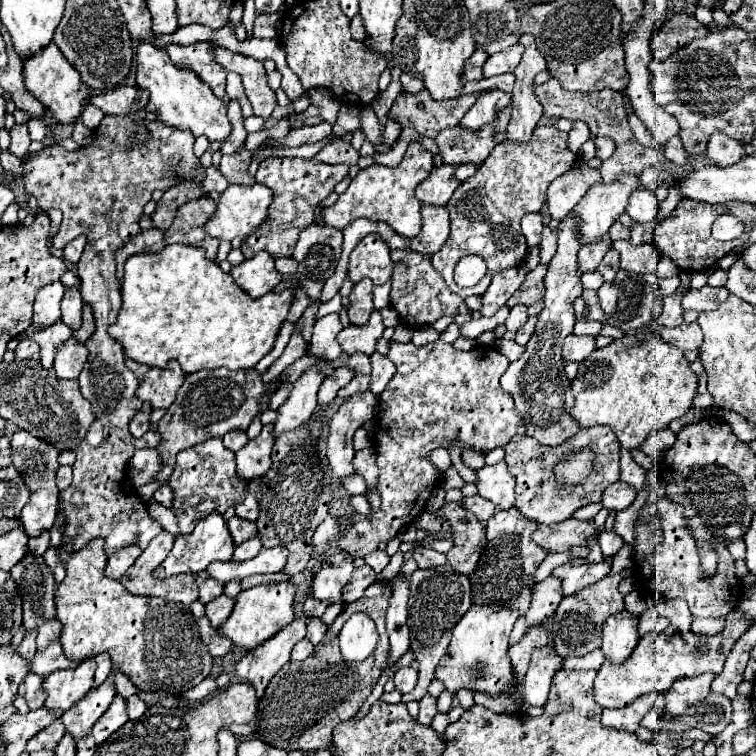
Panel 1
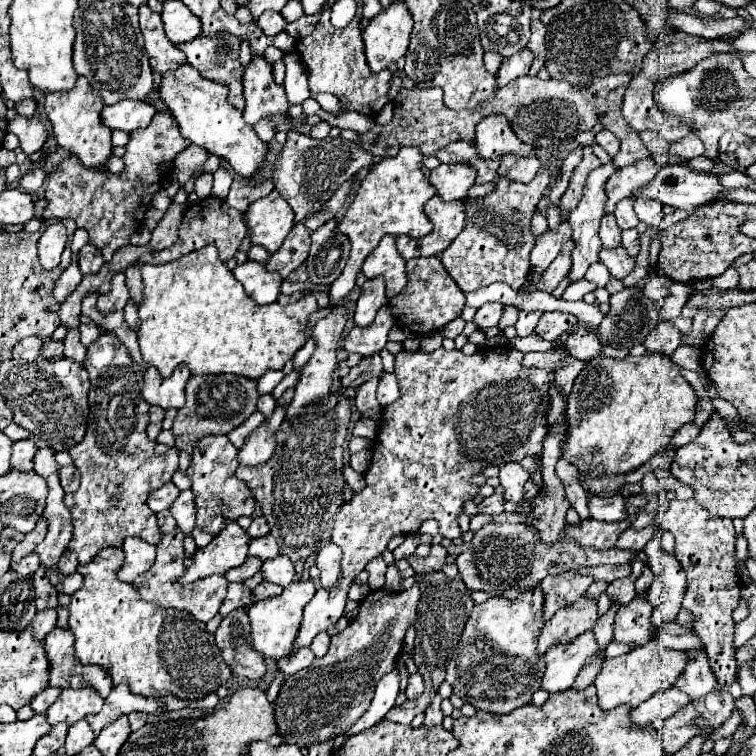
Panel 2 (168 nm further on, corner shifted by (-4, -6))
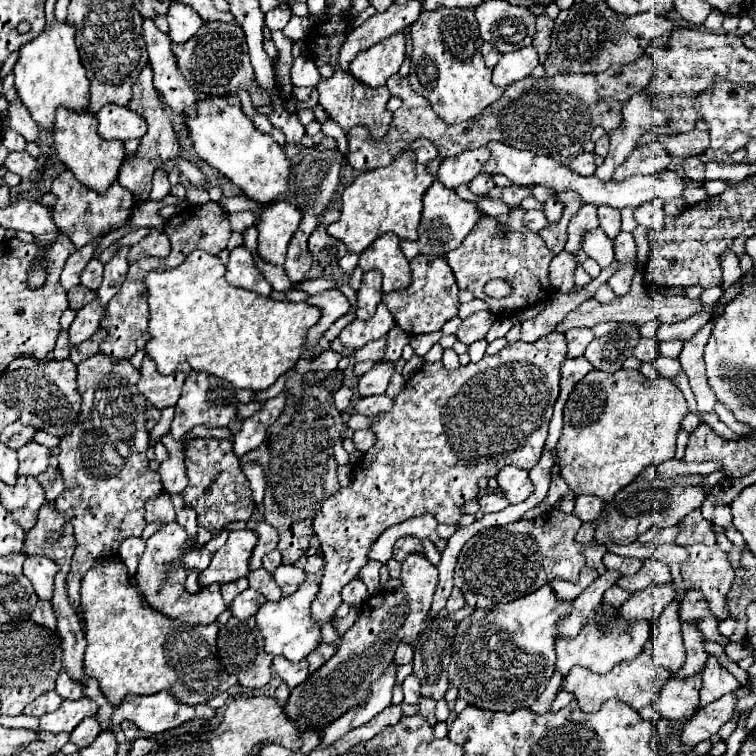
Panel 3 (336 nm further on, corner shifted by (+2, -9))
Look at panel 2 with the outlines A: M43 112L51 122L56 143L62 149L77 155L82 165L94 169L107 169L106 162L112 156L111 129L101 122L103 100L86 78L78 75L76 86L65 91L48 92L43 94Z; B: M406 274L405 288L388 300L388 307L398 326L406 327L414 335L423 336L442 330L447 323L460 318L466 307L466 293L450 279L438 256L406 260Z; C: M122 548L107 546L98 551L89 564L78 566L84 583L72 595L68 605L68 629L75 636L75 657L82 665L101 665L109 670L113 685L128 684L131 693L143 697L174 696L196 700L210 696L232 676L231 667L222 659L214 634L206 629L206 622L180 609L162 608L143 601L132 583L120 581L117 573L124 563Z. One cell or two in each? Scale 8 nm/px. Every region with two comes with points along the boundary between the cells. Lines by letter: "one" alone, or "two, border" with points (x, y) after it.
A: one
B: one
C: one

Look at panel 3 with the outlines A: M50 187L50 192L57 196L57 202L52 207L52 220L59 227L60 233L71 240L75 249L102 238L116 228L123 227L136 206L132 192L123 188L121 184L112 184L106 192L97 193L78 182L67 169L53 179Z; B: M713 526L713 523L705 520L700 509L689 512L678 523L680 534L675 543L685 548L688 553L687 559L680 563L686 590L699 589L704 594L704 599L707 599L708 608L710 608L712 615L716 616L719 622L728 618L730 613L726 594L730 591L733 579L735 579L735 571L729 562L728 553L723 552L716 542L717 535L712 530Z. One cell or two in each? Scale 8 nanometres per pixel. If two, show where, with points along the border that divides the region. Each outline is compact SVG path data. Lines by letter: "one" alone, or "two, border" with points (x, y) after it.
A: one
B: one

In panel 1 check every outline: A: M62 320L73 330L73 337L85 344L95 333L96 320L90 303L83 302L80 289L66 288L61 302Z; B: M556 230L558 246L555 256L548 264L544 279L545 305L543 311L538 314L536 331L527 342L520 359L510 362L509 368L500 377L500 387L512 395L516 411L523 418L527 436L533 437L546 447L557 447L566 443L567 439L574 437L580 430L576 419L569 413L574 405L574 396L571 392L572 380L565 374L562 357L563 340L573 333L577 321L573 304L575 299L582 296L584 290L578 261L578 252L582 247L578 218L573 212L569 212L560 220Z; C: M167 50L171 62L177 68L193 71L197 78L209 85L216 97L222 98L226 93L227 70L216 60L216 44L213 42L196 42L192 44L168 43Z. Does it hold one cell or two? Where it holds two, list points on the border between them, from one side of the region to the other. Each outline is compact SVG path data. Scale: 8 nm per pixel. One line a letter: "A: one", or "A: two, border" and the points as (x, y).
A: two, border (84, 302), (81, 310), (81, 324), (73, 330)
B: one
C: one

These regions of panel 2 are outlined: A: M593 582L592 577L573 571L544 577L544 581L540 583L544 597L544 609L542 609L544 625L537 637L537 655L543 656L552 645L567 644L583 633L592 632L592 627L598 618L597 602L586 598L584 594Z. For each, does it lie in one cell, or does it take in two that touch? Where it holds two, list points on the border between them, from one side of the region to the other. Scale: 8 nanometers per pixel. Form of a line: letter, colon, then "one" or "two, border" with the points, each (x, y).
A: two, border (584, 596), (558, 609), (544, 621)

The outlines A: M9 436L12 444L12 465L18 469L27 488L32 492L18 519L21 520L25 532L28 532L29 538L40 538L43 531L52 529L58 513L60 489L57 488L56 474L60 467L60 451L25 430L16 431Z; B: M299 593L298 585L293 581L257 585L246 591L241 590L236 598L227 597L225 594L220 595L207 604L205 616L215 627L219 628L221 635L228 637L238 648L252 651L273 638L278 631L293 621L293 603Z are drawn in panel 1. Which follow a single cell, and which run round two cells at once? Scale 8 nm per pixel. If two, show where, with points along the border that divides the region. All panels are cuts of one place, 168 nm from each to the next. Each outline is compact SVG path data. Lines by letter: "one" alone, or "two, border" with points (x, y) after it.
A: one
B: two, border (236, 598), (231, 612), (217, 627)

